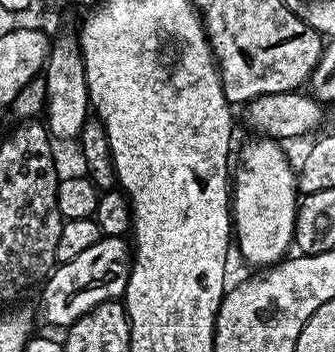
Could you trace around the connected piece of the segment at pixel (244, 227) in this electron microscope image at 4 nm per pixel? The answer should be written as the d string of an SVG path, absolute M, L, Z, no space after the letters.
M262 136L252 137L252 142L247 142L243 147L238 147L237 161L233 166L233 185L230 187L231 195L231 221L233 223L233 242L237 247L237 254L244 258L255 268L266 268L282 262L288 257L295 241L295 217L299 211L301 195L297 185L297 170L287 159L287 154L282 150L280 143L273 138Z

